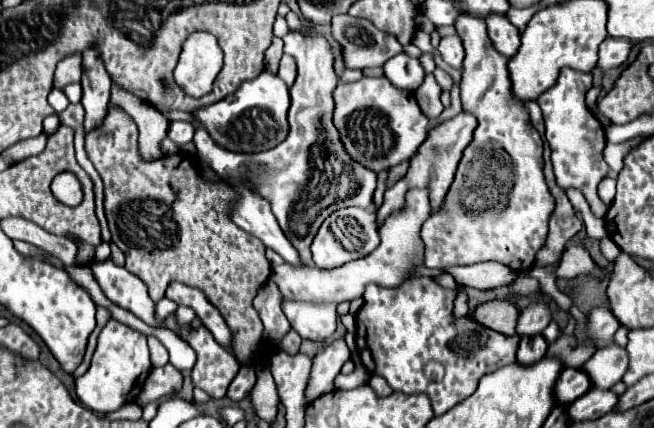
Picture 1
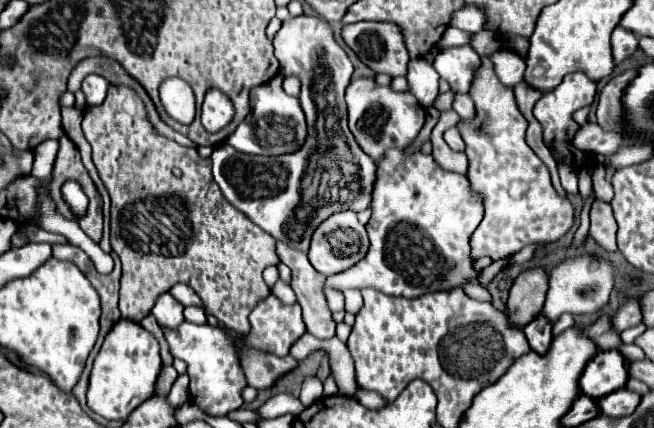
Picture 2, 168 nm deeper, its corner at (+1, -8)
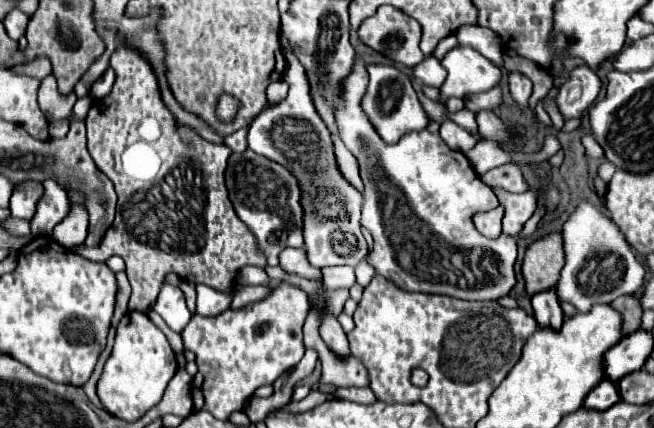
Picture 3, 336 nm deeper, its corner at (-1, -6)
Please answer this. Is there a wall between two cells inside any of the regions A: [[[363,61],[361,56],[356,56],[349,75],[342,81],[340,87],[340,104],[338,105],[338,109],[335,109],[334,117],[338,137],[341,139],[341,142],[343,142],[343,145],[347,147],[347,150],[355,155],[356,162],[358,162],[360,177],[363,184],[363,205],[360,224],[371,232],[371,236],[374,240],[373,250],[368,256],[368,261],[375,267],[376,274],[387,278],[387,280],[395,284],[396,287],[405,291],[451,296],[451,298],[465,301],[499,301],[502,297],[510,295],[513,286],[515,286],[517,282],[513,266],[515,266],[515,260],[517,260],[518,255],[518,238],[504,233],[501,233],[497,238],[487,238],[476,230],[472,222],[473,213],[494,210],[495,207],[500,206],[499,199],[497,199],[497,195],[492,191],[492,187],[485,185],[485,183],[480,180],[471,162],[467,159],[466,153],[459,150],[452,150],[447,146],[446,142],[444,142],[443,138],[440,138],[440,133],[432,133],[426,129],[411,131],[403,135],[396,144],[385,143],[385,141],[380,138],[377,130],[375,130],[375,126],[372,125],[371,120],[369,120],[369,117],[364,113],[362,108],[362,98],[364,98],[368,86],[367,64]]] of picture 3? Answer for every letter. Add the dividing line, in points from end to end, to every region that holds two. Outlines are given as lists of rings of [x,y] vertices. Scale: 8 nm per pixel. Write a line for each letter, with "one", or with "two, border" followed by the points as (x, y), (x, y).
A: one

